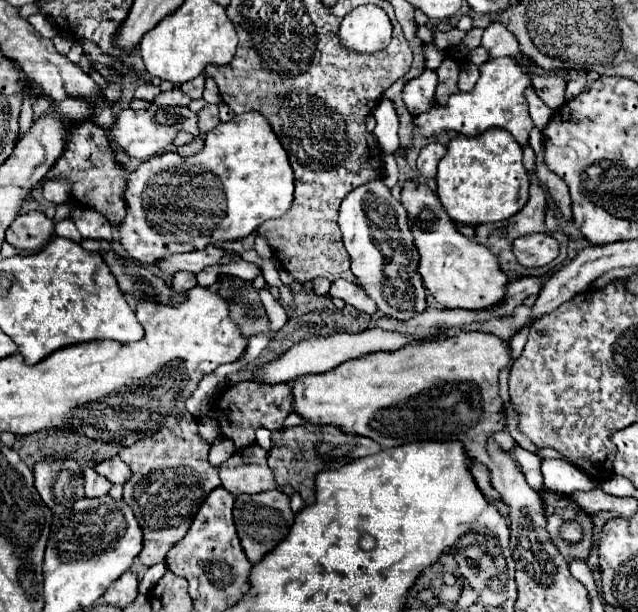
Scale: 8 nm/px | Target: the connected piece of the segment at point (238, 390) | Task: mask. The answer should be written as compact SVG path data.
M241 381L237 385L227 387L217 401L217 417L221 423L221 431L227 439L235 443L235 447L247 447L247 443L255 441L255 429L265 427L269 431L281 431L285 417L291 413L291 387L287 383L279 385L261 385L255 381Z

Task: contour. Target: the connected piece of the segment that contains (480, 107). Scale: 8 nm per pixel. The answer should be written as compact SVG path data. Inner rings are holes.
M509 57L491 59L491 63L481 67L481 77L473 91L455 93L449 97L445 105L433 105L429 111L417 115L413 123L417 125L423 137L433 137L441 131L455 131L461 135L479 135L491 127L507 129L521 147L529 145L529 133L533 129L533 121L529 117L529 107L523 97L523 91L531 87L529 75Z

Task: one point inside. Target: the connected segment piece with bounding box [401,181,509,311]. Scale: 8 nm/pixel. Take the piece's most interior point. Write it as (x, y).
(461, 274)

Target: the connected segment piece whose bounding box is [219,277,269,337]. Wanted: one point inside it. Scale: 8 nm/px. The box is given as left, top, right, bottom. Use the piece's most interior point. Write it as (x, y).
(245, 308)

